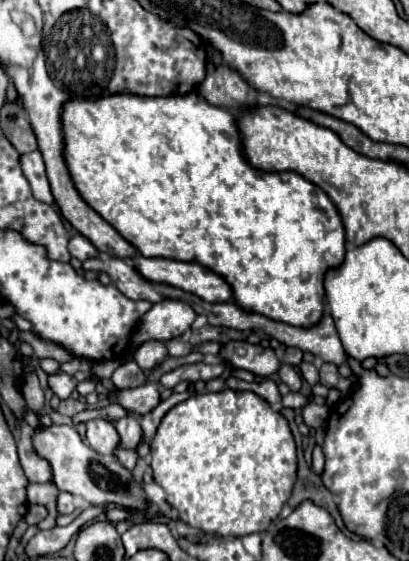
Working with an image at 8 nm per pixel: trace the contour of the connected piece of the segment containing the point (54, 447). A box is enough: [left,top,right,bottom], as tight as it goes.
[32,424,146,512]

